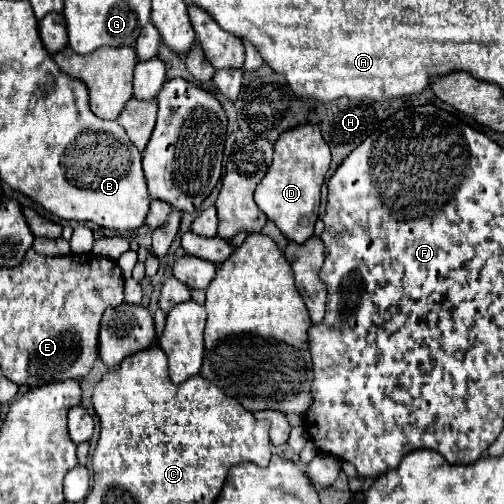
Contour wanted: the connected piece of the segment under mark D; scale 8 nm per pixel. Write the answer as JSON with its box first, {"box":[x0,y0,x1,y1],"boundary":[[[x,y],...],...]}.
{"box":[254,123,330,243],"boundary":[[[312,123],[296,125],[284,131],[274,143],[274,159],[268,173],[258,183],[254,201],[270,221],[294,243],[304,243],[314,233],[314,221],[320,209],[320,187],[330,167],[330,149],[320,127]]]}

